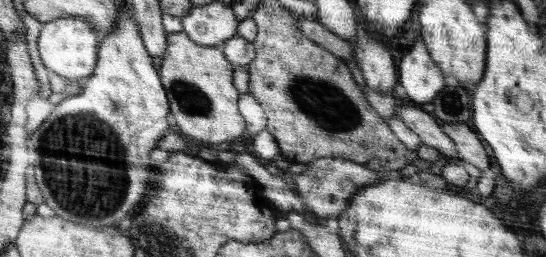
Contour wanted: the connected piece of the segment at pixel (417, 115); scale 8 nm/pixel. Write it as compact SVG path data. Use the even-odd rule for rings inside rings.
M399 103L396 117L400 118L406 127L416 133L422 143L438 150L442 157L451 161L459 160L454 141L444 134L441 123L423 111L419 105L404 106Z

